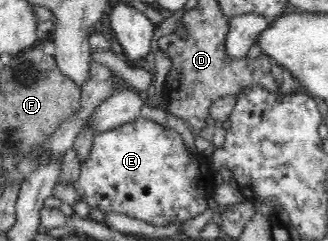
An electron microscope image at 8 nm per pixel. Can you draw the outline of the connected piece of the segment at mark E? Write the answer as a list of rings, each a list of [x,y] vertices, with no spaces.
[[[137,116],[131,123],[95,137],[92,151],[86,161],[81,163],[79,177],[73,186],[80,199],[91,209],[98,209],[104,215],[122,213],[152,225],[172,225],[184,223],[207,210],[216,187],[214,175],[215,171],[209,167],[209,160],[201,154],[188,151],[180,135],[165,125],[160,117]]]

